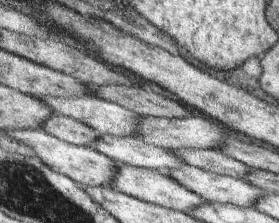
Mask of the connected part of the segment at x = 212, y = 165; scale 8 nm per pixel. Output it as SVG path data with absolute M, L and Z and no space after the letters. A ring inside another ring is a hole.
M182 149L173 151L186 165L197 167L218 175L227 175L233 178L243 179L246 174L252 172L250 166L234 160L232 156L226 156L214 149Z

